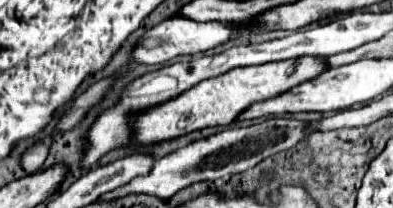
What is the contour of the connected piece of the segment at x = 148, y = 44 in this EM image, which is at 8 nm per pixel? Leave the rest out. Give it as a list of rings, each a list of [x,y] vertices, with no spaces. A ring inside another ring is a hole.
[[[171,17],[163,23],[159,23],[157,27],[149,29],[137,43],[135,49],[131,53],[131,59],[135,63],[145,63],[145,65],[157,65],[157,63],[167,63],[171,59],[175,59],[177,55],[195,55],[195,53],[203,53],[207,49],[213,49],[233,37],[237,37],[237,23],[219,23],[219,21],[211,21],[211,23],[195,23],[191,19],[185,17]]]

